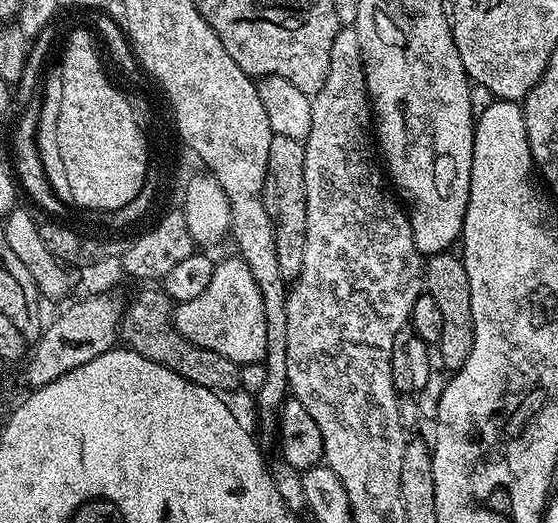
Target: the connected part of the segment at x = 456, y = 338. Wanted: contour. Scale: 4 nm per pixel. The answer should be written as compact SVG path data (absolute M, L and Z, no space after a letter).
M457 252L432 253L424 261L424 292L432 295L436 308L444 318L444 332L440 335L436 353L442 356L450 371L464 367L464 359L472 355L474 324L472 323L472 295L468 287L468 271Z

